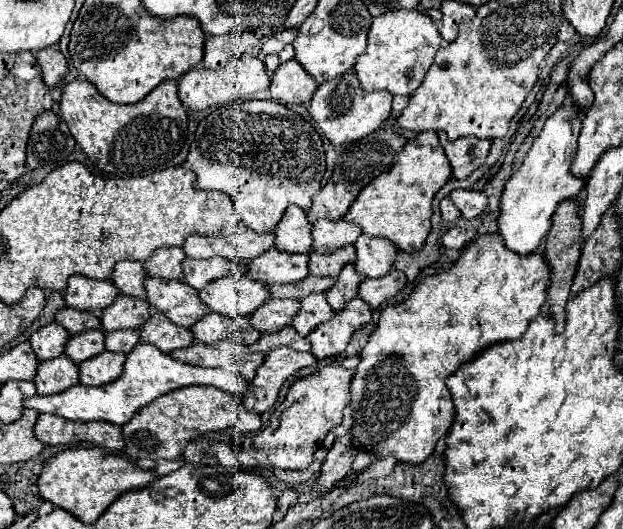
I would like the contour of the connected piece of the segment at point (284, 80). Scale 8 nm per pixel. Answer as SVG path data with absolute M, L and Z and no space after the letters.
M296 61L282 63L270 83L272 99L284 105L292 103L306 103L312 99L318 83L302 69L296 65Z

